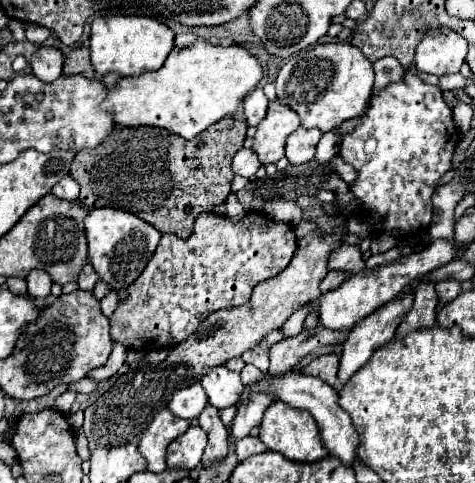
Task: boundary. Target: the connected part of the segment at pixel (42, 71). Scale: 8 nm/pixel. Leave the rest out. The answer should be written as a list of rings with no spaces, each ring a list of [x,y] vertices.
[[[40,46],[30,60],[34,76],[40,78],[42,82],[56,80],[62,74],[62,64],[64,64],[62,52],[52,46]]]

